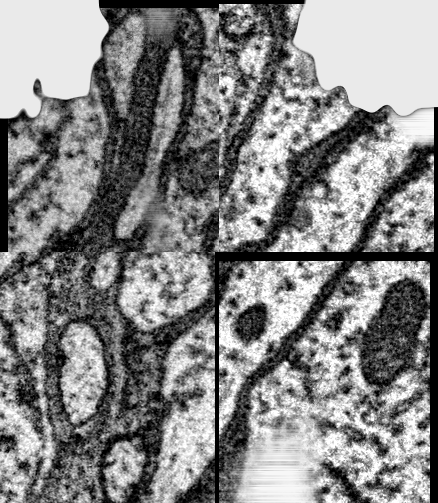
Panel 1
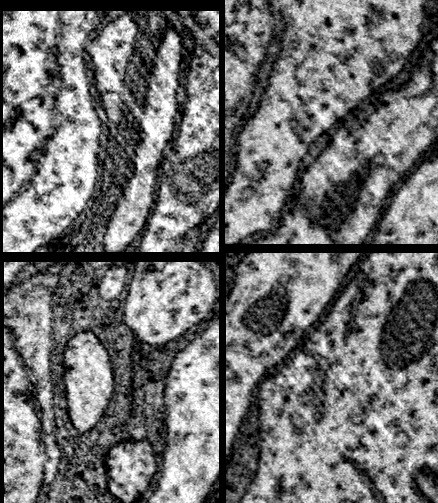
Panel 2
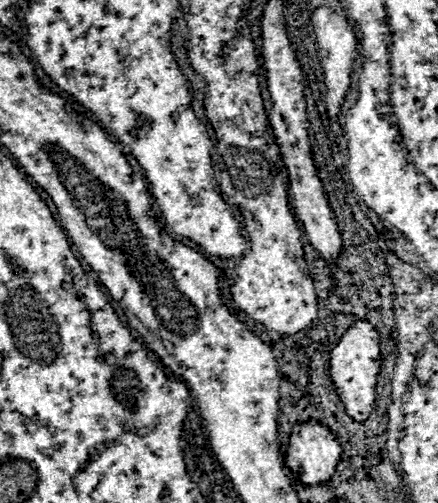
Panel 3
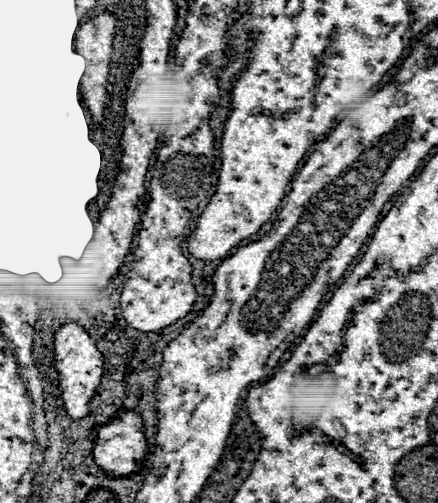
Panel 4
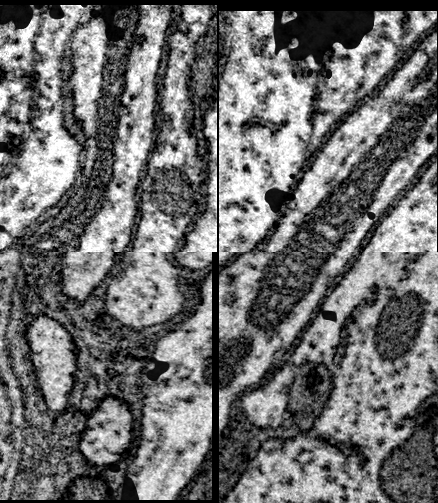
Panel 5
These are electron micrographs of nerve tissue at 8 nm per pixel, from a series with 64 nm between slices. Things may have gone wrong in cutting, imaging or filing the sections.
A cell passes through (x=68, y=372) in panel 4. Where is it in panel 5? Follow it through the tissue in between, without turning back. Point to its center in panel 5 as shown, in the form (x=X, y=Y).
(x=52, y=351)

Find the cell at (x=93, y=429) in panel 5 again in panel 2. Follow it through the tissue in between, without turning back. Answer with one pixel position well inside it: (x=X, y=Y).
(x=130, y=467)

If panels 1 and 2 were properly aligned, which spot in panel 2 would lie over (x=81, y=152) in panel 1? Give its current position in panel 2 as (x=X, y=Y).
(x=77, y=154)

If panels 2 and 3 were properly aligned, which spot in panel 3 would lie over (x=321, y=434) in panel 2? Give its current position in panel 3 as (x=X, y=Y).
(x=123, y=433)

